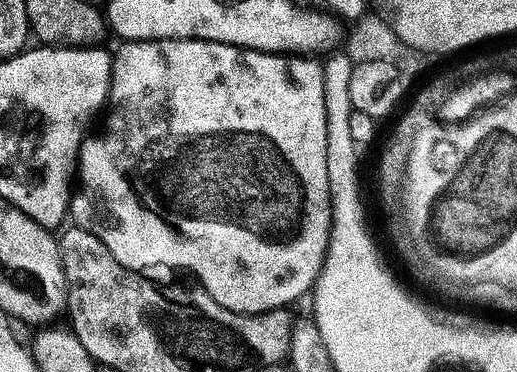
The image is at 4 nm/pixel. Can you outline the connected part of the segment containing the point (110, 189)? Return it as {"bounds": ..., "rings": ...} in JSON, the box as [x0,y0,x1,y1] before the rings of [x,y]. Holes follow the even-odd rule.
{"bounds":[69,39,334,315],"rings":[[[169,39],[168,41],[156,41],[155,43],[123,42],[121,46],[122,48],[119,51],[115,50],[113,52],[114,72],[112,73],[112,85],[110,86],[110,102],[108,110],[104,115],[106,128],[99,135],[91,134],[87,138],[82,145],[82,152],[78,158],[77,182],[81,186],[83,183],[84,186],[91,187],[94,191],[81,191],[81,189],[78,189],[73,192],[69,213],[73,226],[84,229],[93,235],[98,235],[100,241],[104,241],[108,253],[112,253],[112,257],[116,257],[116,261],[120,261],[120,265],[126,266],[129,270],[145,272],[147,270],[146,267],[171,267],[174,271],[191,271],[198,278],[197,282],[207,293],[211,294],[220,305],[224,305],[225,309],[230,309],[234,313],[244,315],[266,314],[272,310],[289,308],[292,305],[290,303],[304,298],[305,295],[307,298],[313,292],[318,275],[322,271],[322,266],[325,265],[326,252],[329,250],[330,234],[333,231],[334,191],[332,190],[332,158],[329,155],[328,105],[325,99],[325,69],[323,64],[321,62],[317,63],[314,59],[285,59],[282,53],[247,50],[245,47],[209,43],[199,39]],[[172,185],[180,185],[182,191],[170,193],[174,189]]]}

